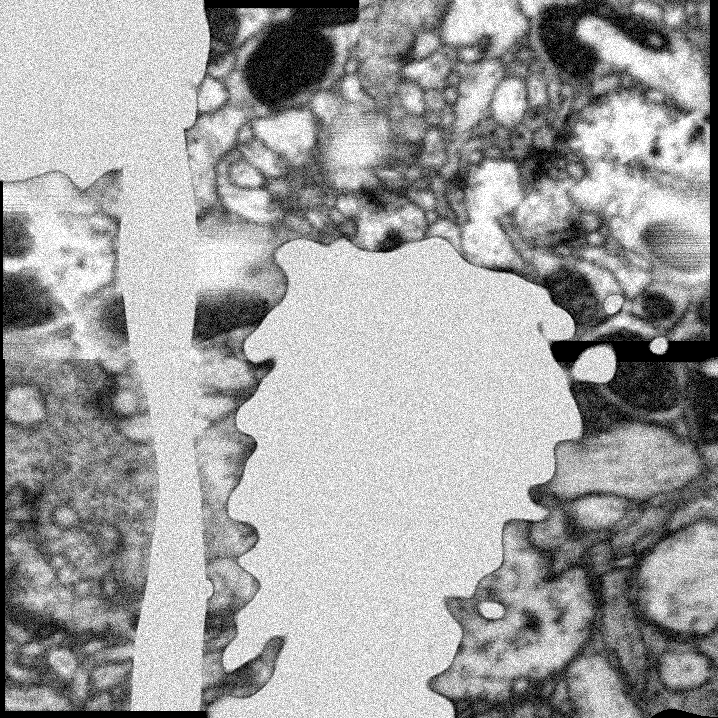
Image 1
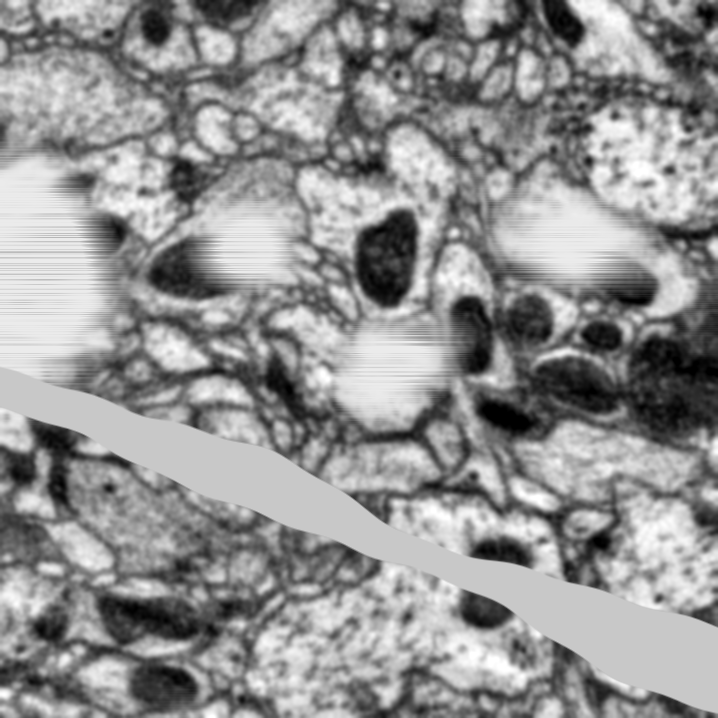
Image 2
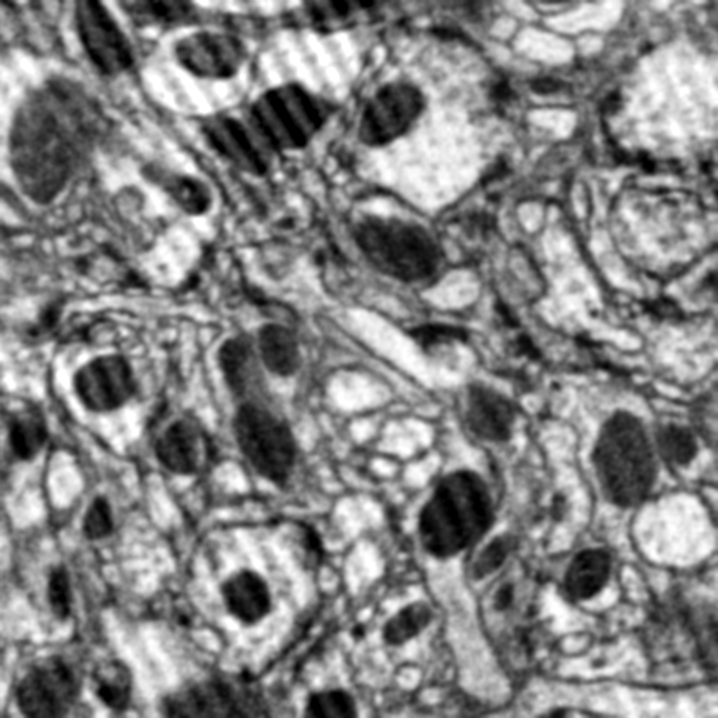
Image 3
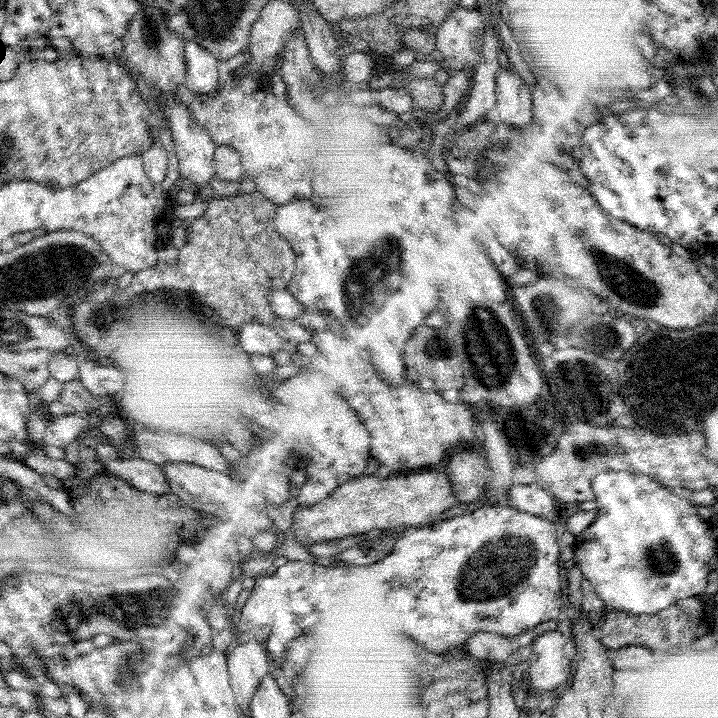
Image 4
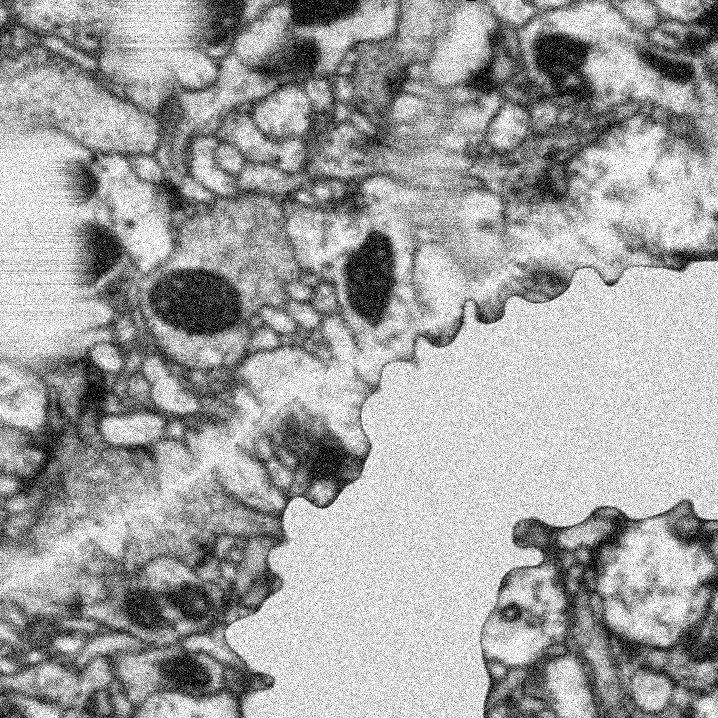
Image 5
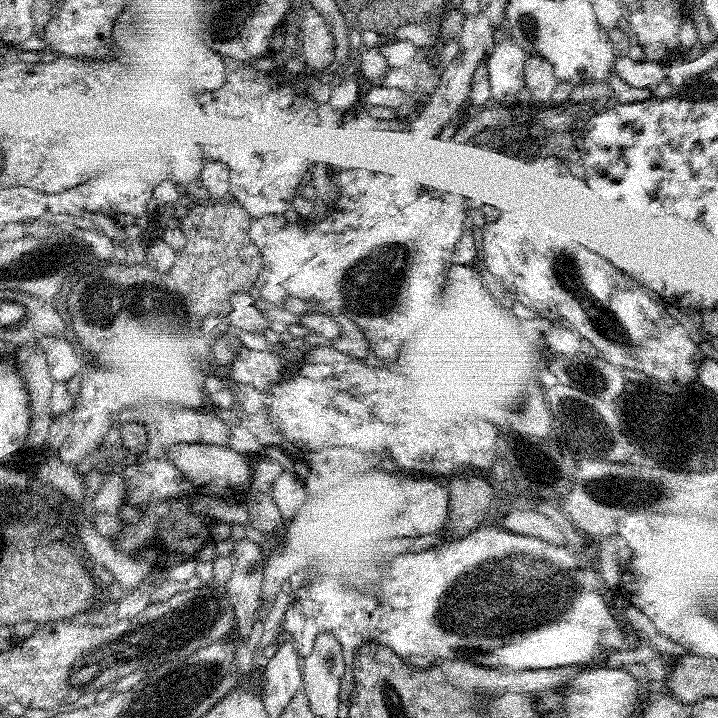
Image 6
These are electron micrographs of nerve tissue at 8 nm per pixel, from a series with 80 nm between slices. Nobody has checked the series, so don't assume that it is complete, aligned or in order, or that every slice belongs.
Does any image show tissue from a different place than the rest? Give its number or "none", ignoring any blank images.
3

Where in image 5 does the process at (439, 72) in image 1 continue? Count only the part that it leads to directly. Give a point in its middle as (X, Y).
(407, 107)

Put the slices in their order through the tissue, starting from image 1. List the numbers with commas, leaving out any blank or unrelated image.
1, 5, 2, 4, 6

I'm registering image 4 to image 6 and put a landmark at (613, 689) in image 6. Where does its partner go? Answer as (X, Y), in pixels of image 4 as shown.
(552, 646)

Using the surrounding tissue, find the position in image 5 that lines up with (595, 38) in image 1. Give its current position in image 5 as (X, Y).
(613, 73)

